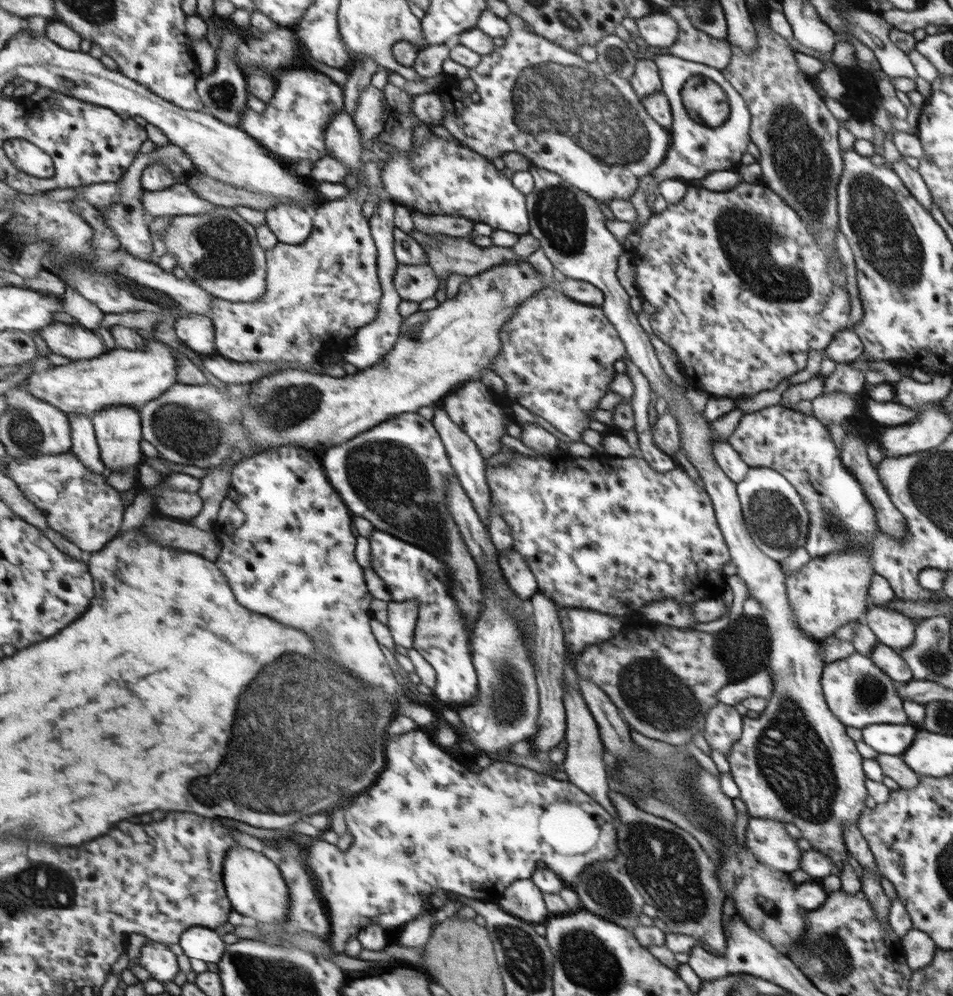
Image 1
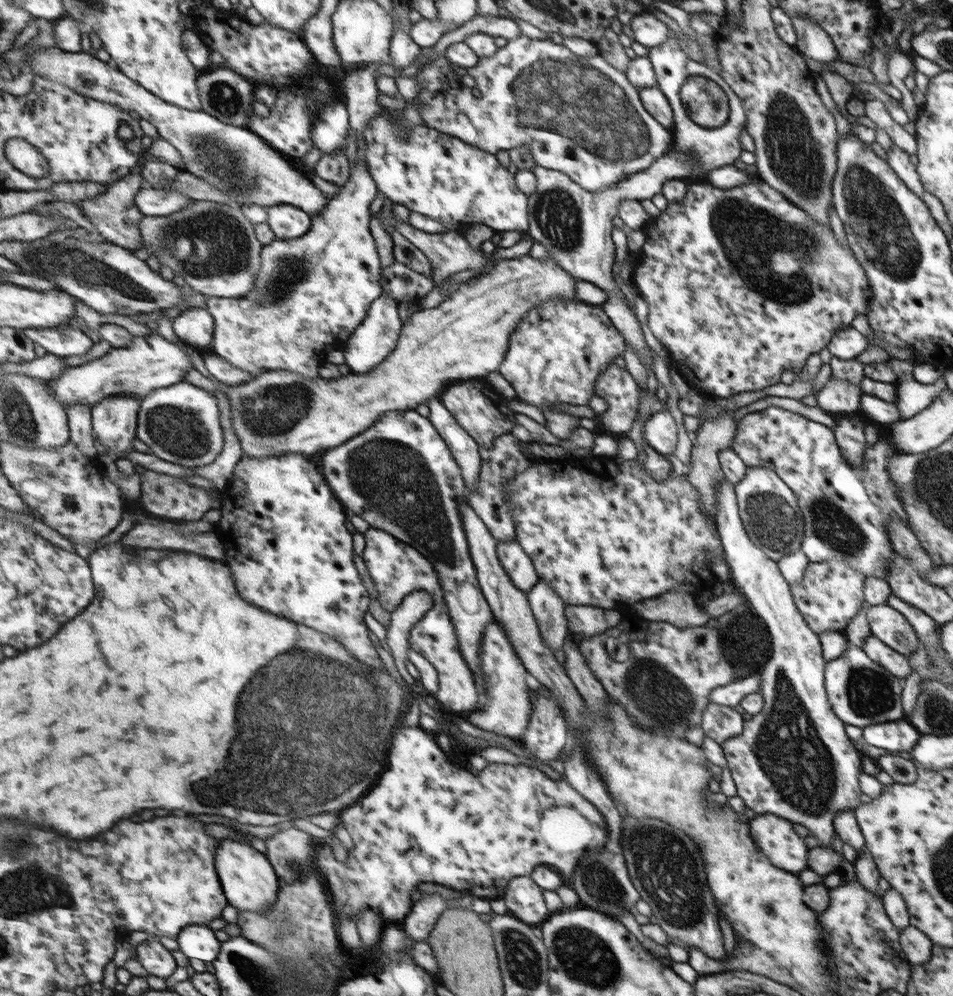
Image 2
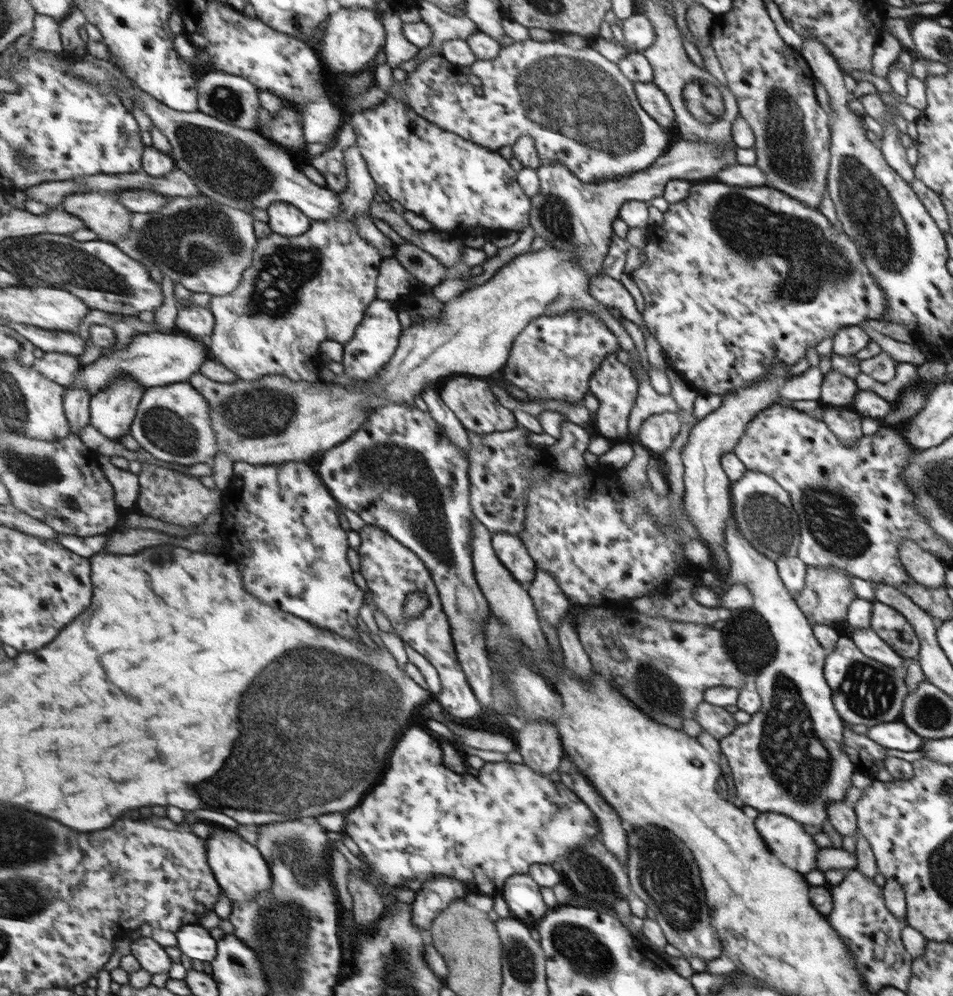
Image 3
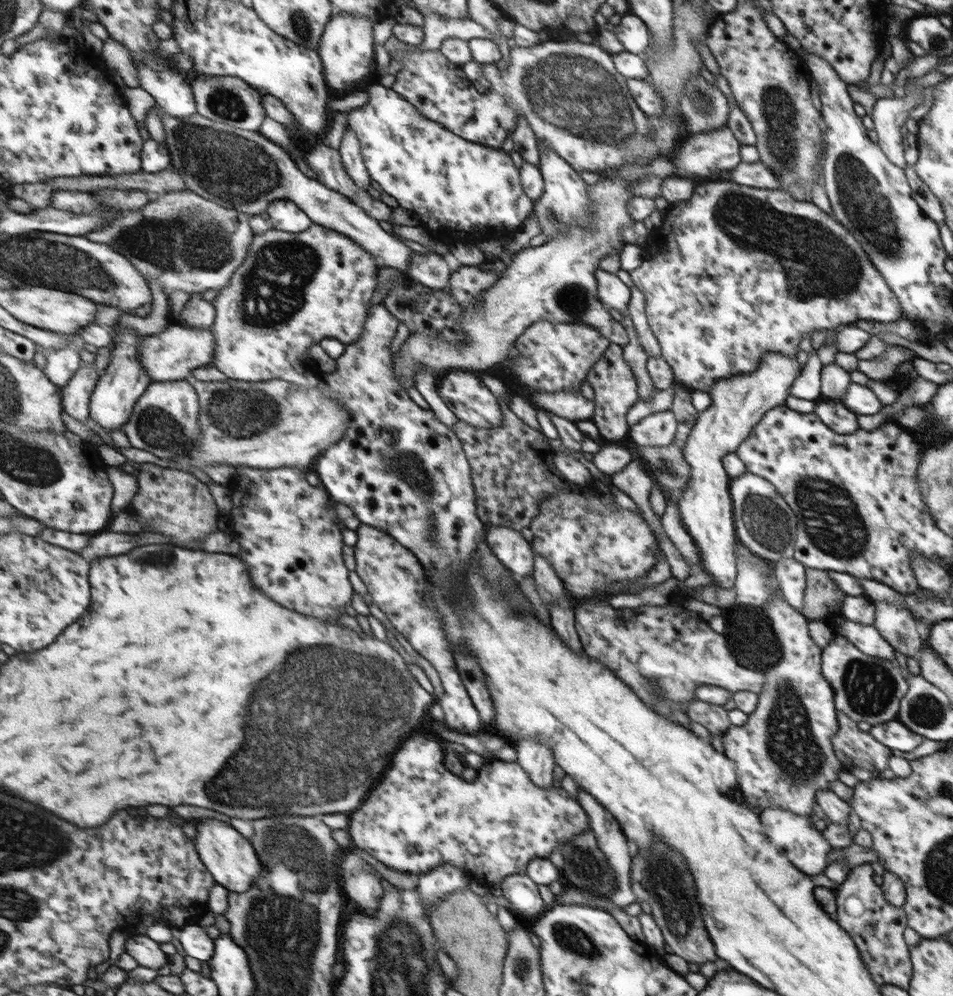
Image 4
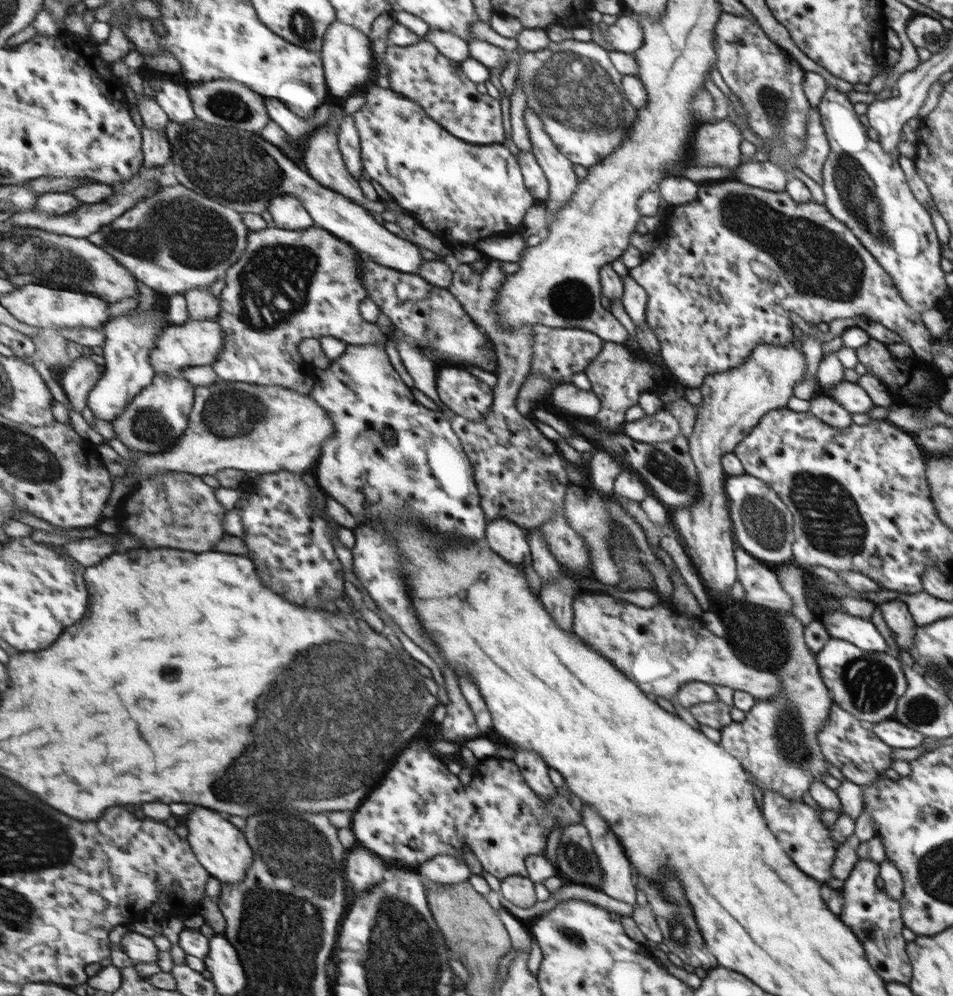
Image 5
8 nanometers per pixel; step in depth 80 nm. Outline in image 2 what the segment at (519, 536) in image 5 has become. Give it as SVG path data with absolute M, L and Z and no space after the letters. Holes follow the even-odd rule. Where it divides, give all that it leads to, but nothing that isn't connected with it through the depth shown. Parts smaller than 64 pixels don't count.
M514 540L496 543L496 557L515 588L527 593L538 582L532 559Z

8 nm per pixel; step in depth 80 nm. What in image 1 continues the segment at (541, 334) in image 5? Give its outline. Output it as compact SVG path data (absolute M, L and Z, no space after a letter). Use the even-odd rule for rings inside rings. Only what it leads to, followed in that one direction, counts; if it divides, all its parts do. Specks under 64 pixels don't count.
M555 289L541 291L521 303L501 330L500 350L493 371L504 382L505 401L523 406L541 416L557 432L565 434L572 442L581 440L581 433L589 429L590 412L597 408L599 398L612 382L613 362L623 360L623 341L612 323L597 306L584 305Z

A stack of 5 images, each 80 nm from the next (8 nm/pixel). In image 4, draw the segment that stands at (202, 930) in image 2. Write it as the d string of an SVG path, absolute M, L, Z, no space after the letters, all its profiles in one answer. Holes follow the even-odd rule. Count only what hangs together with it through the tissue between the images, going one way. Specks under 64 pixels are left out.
M197 923L187 924L178 930L178 940L187 955L208 962L216 954L216 942L209 938L205 927Z

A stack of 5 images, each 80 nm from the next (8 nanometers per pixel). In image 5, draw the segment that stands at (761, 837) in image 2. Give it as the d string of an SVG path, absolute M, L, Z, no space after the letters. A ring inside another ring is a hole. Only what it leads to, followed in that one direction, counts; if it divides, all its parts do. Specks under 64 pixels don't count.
M763 790L761 812L765 812L769 828L773 828L773 832L777 832L777 840L785 844L785 852L789 852L789 856L793 856L793 860L797 860L797 864L801 864L801 868L805 868L805 872L809 872L809 876L819 880L819 883L832 876L832 866L839 848L831 839L829 829L819 819L821 811L815 811L802 800L787 800L779 792Z

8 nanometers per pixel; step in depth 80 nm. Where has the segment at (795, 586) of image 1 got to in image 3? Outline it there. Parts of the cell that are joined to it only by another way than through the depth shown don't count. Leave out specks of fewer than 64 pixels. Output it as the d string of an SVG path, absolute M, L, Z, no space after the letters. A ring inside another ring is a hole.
M806 565L804 585L797 594L794 594L794 600L810 624L831 626L845 620L847 607L856 598L848 575L850 574L845 569Z

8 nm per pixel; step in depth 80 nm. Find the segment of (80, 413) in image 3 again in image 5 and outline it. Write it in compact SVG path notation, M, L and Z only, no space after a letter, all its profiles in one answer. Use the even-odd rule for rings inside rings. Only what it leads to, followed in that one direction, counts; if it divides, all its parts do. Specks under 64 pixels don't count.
M84 353L67 368L59 383L70 401L70 410L80 413L87 408L90 392L96 387L102 374L103 372L99 372L99 364Z

